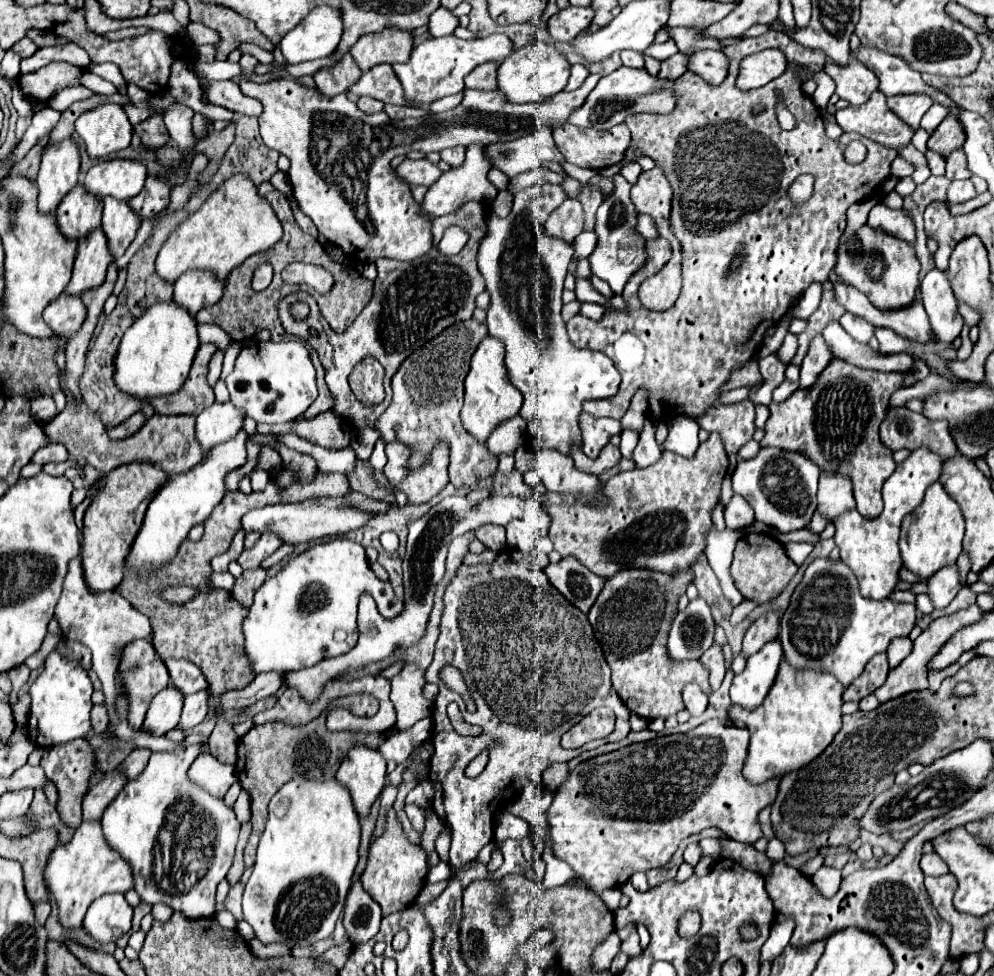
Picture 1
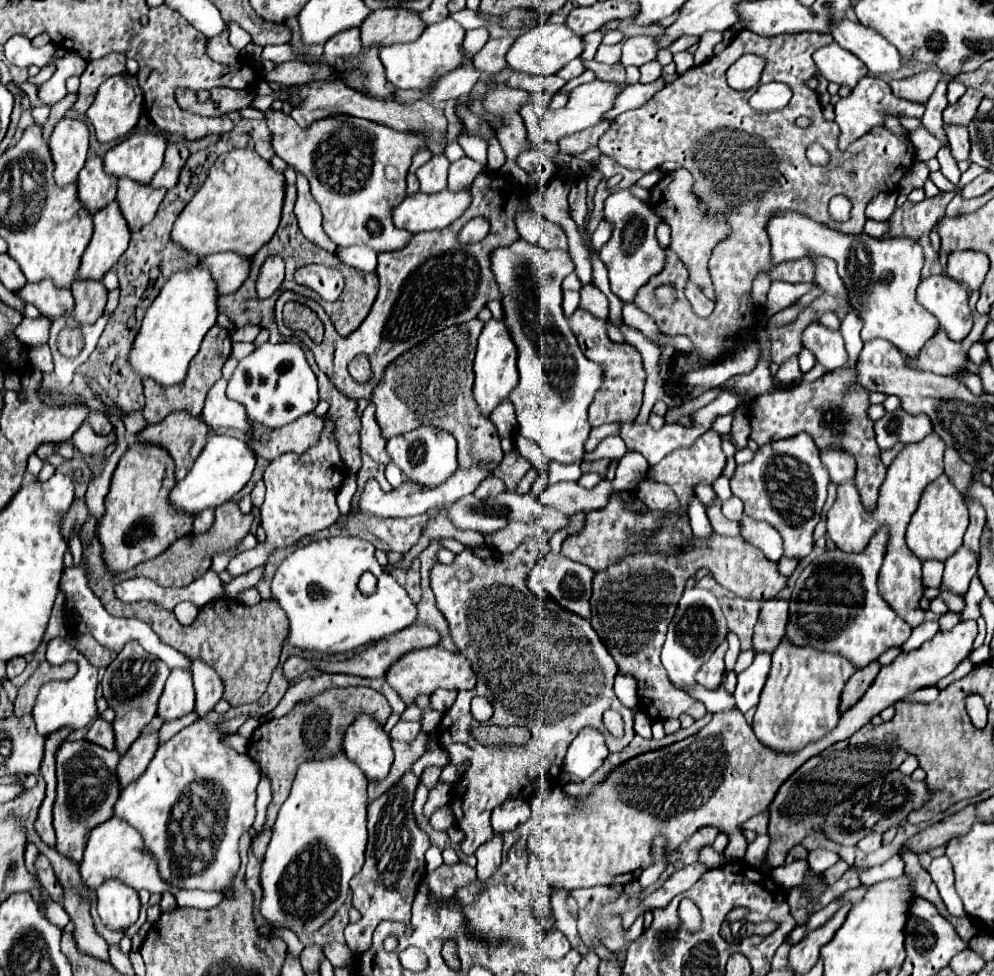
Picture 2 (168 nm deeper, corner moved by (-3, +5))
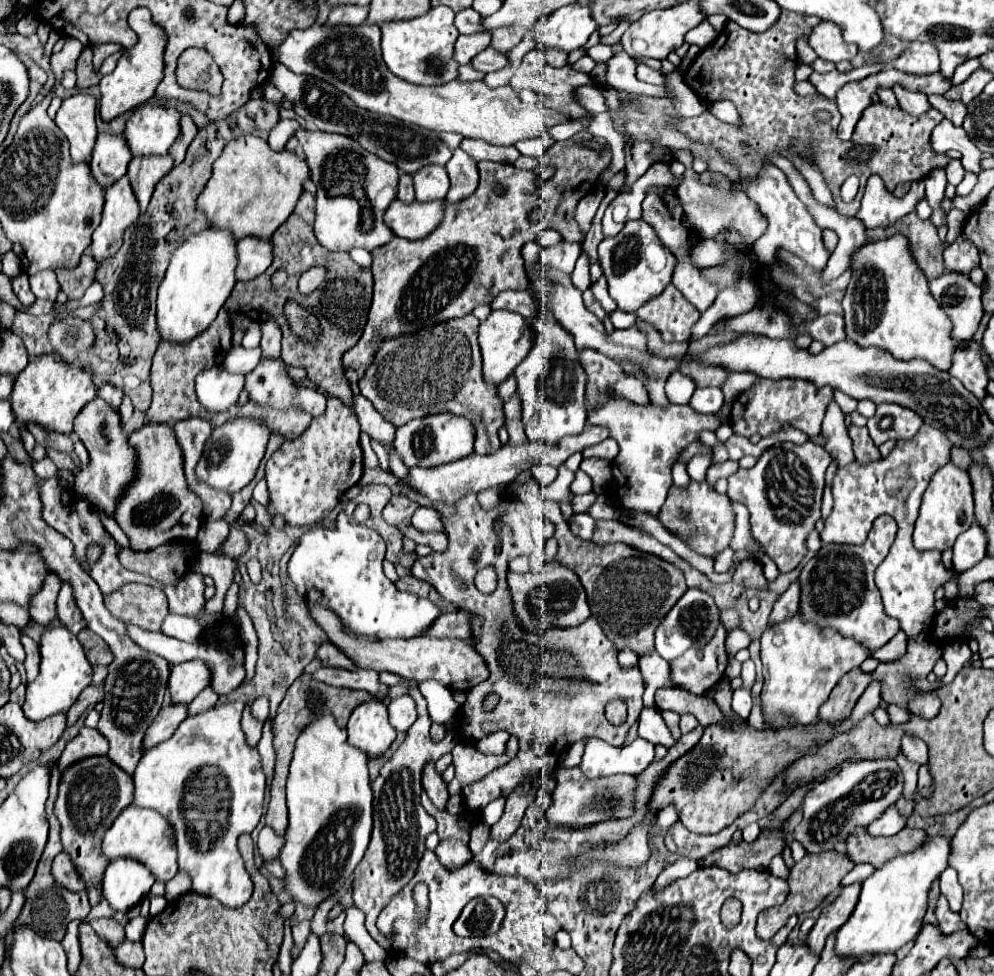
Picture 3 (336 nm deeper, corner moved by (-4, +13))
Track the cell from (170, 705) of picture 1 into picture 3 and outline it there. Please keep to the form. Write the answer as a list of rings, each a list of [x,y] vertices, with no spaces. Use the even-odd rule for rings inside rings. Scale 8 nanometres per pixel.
[[[200,659],[172,665],[172,673],[168,681],[172,701],[186,705],[192,703],[192,699],[210,685],[210,681],[212,681],[212,673],[208,671],[208,665]]]

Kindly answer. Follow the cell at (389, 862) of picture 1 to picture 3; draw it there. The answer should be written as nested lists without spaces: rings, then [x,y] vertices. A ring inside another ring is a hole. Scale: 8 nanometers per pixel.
[[[408,683],[408,695],[416,701],[418,707],[418,721],[408,729],[406,739],[400,743],[396,753],[382,765],[380,775],[372,783],[374,791],[374,831],[372,841],[368,845],[368,851],[364,853],[364,859],[354,871],[354,905],[360,907],[366,913],[366,929],[372,935],[372,939],[386,951],[392,951],[392,941],[384,939],[384,935],[376,927],[376,919],[380,911],[384,909],[384,903],[388,903],[400,887],[404,887],[412,875],[416,873],[416,865],[424,853],[424,839],[428,833],[436,831],[436,821],[430,817],[422,805],[420,805],[420,773],[426,763],[436,761],[444,753],[450,753],[454,745],[458,743],[458,735],[446,735],[442,741],[434,743],[430,739],[430,715],[426,709],[426,699],[416,689],[416,683]]]

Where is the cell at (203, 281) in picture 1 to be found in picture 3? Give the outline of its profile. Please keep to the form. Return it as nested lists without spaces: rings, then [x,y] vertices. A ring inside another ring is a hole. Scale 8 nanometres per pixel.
[[[244,237],[238,241],[236,279],[248,281],[262,275],[272,265],[272,241],[260,237]]]

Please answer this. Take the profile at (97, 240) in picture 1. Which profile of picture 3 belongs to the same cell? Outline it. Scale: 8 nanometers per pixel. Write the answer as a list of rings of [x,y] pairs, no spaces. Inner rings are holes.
[[[124,175],[106,189],[102,223],[96,227],[90,245],[92,257],[96,261],[106,259],[120,249],[124,229],[138,219],[138,213],[140,207],[136,203],[136,195],[132,195],[132,187],[128,183],[128,177]]]

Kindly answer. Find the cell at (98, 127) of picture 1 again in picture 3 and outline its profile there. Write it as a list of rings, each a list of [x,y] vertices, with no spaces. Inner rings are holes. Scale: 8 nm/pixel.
[[[146,7],[134,9],[130,13],[128,21],[130,21],[130,27],[134,29],[134,33],[138,35],[138,41],[134,47],[122,49],[116,69],[112,73],[104,75],[100,81],[100,91],[102,91],[100,117],[104,121],[112,121],[114,117],[122,115],[124,111],[136,109],[138,105],[146,103],[154,95],[160,79],[164,77],[164,47],[166,47],[168,35],[164,35],[164,29],[152,21],[150,11]]]

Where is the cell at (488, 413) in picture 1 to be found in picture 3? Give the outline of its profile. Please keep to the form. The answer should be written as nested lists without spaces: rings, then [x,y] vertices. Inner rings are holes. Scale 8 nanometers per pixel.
[[[492,311],[486,321],[480,323],[480,349],[484,359],[484,379],[488,383],[502,383],[508,375],[514,373],[516,365],[528,355],[534,339],[534,329],[528,319],[512,311]]]

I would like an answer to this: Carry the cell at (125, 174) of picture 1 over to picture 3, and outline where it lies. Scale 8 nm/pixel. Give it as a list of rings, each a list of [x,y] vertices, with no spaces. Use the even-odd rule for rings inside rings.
[[[140,105],[126,123],[132,155],[166,155],[180,133],[180,111],[166,105]]]

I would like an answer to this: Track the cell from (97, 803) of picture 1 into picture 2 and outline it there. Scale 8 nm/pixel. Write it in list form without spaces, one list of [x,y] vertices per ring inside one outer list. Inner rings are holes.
[[[155,733],[155,735],[139,737],[139,739],[127,749],[127,753],[121,755],[121,761],[119,761],[119,767],[117,767],[119,789],[127,787],[127,785],[133,783],[137,777],[141,777],[141,773],[147,769],[149,761],[153,759],[155,751],[157,751],[157,733]]]

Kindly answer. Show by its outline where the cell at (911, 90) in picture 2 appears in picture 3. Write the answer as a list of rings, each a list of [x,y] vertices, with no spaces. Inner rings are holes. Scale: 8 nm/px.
[[[912,41],[908,45],[908,49],[892,65],[904,73],[928,75],[928,73],[936,73],[940,69],[940,59],[938,59],[938,51],[936,51],[936,47],[932,47],[932,43]]]

